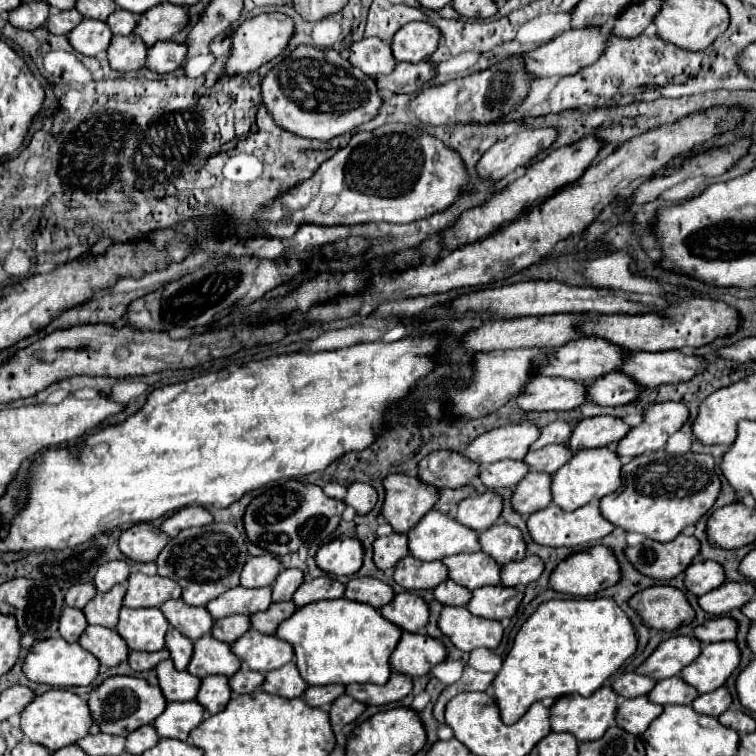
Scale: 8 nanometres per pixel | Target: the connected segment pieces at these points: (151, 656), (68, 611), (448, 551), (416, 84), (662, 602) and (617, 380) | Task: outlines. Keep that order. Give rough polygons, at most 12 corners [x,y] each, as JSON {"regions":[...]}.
{"regions":[[[130,651],[128,665],[134,671],[154,669],[170,653]],[[64,607],[58,631],[64,641],[76,643],[86,619],[80,609]],[[430,511],[408,533],[420,561],[476,553],[478,533]],[[430,61],[396,63],[374,81],[382,97],[416,93],[434,77]],[[668,585],[638,591],[628,605],[650,629],[694,619],[684,593]],[[606,373],[586,385],[586,401],[626,405],[640,395],[622,373]]]}

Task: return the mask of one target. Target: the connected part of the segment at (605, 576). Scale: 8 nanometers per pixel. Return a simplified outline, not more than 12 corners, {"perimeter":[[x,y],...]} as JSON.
{"perimeter":[[596,545],[560,561],[558,593],[588,597],[618,583],[614,553]]}

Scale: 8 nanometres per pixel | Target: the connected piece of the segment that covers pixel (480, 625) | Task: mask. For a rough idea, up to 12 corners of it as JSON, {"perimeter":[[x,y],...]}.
{"perimeter":[[444,607],[438,629],[462,651],[494,649],[502,625]]}

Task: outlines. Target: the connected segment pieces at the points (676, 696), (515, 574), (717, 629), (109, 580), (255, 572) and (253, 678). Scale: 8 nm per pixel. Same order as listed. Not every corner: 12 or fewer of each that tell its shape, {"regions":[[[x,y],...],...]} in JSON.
{"regions":[[[682,677],[658,681],[646,697],[656,705],[690,705],[698,695]],[[536,555],[500,569],[500,585],[528,585],[540,577],[544,563]],[[710,619],[694,629],[700,643],[732,641],[736,621]],[[110,561],[94,575],[94,587],[110,591],[130,575],[126,561]],[[268,553],[242,569],[242,587],[268,587],[282,569]],[[240,669],[228,679],[236,695],[256,691],[264,681],[262,673]]]}

